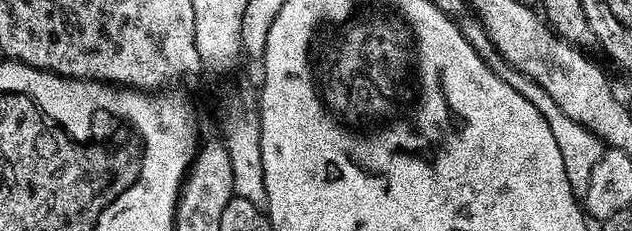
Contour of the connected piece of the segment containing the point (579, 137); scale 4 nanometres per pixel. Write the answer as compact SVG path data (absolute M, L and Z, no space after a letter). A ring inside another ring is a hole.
M467 17L461 23L461 28L463 36L472 44L472 48L476 48L478 55L486 59L489 66L500 73L504 81L510 82L512 88L516 88L522 96L533 103L535 109L542 115L542 121L548 124L548 128L552 128L552 136L556 136L556 145L560 147L560 156L564 156L564 172L568 172L568 184L572 184L572 188L576 192L585 192L588 188L588 176L592 172L596 160L600 160L604 149L602 139L562 112L556 104L556 100L552 100L552 96L548 96L548 92L544 88L540 88L540 84L536 84L536 80L524 76L524 72L510 66L499 54L495 53L494 45L490 43L489 36L486 35L477 18Z

